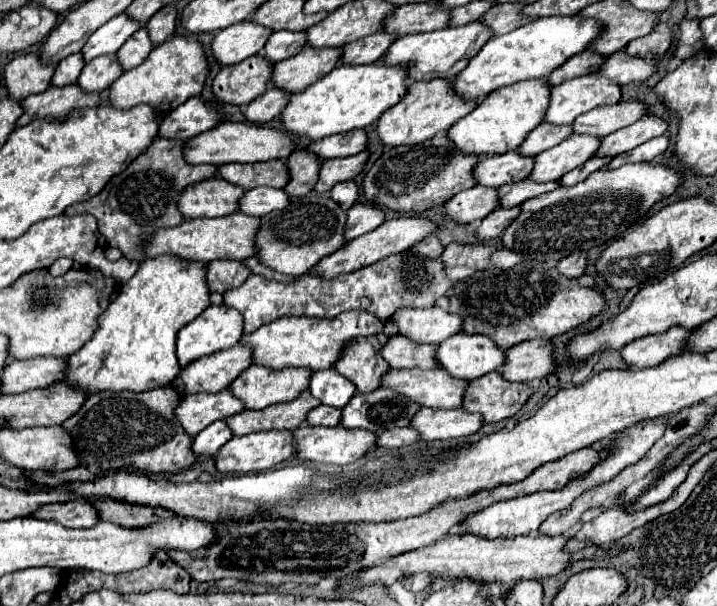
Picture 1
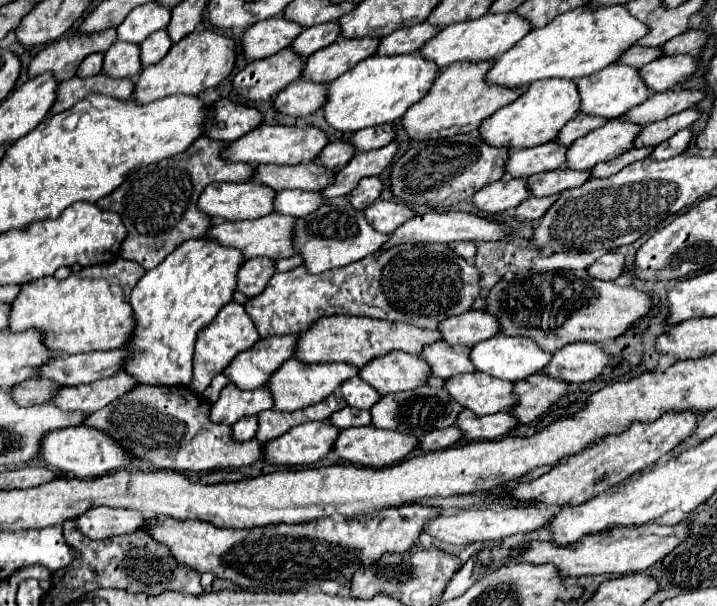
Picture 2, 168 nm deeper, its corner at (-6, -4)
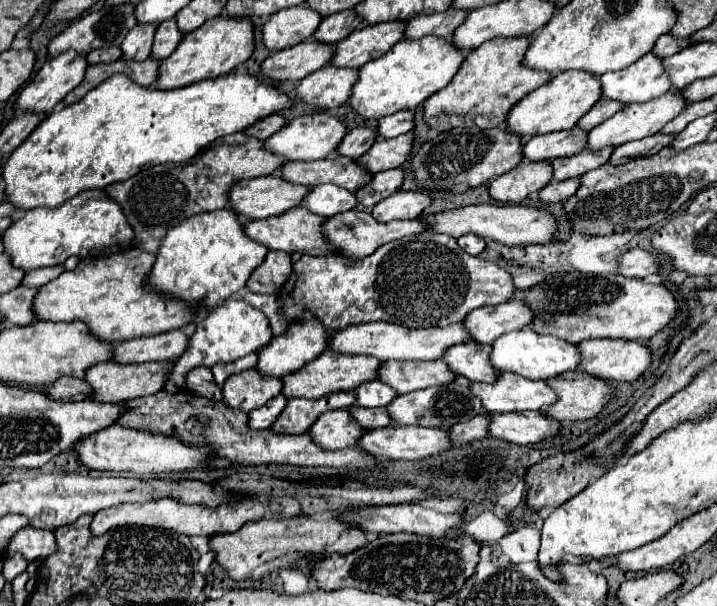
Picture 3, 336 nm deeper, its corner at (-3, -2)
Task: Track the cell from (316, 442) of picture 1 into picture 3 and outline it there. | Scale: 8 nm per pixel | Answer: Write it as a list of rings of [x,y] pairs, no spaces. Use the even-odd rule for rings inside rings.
[[[389,426],[369,430],[359,446],[375,458],[389,460],[425,460],[443,450],[453,448],[447,430],[433,430],[423,426]]]

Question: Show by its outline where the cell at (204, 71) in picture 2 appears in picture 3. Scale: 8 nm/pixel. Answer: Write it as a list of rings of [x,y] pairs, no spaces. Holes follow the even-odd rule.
[[[215,16],[207,20],[201,28],[185,34],[177,50],[161,62],[157,88],[173,90],[173,88],[181,88],[191,82],[197,82],[197,80],[225,76],[231,70],[235,70],[241,62],[249,60],[253,50],[255,50],[255,34],[253,34],[253,24],[249,20]]]

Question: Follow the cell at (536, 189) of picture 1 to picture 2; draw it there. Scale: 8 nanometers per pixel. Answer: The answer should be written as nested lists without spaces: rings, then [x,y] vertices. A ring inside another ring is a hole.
[[[552,170],[552,172],[540,172],[536,176],[530,176],[526,180],[526,186],[532,196],[552,196],[558,192],[564,192],[568,188],[578,188],[590,178],[590,170],[576,172],[576,170]]]

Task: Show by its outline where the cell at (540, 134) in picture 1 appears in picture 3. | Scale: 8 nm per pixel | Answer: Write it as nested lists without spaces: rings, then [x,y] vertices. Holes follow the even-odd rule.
[[[601,98],[579,122],[577,126],[583,130],[593,130],[595,126],[599,126],[601,122],[605,122],[609,116],[613,116],[615,112],[619,112],[625,104],[617,102],[617,100],[609,100],[609,98]]]

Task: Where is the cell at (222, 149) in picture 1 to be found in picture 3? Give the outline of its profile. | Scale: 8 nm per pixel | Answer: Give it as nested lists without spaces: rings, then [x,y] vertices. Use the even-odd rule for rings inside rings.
[[[313,112],[313,114],[305,114],[291,120],[285,128],[281,128],[277,134],[265,140],[265,146],[267,150],[281,154],[287,160],[321,160],[337,150],[345,134],[347,134],[345,124],[333,118],[329,112]]]

